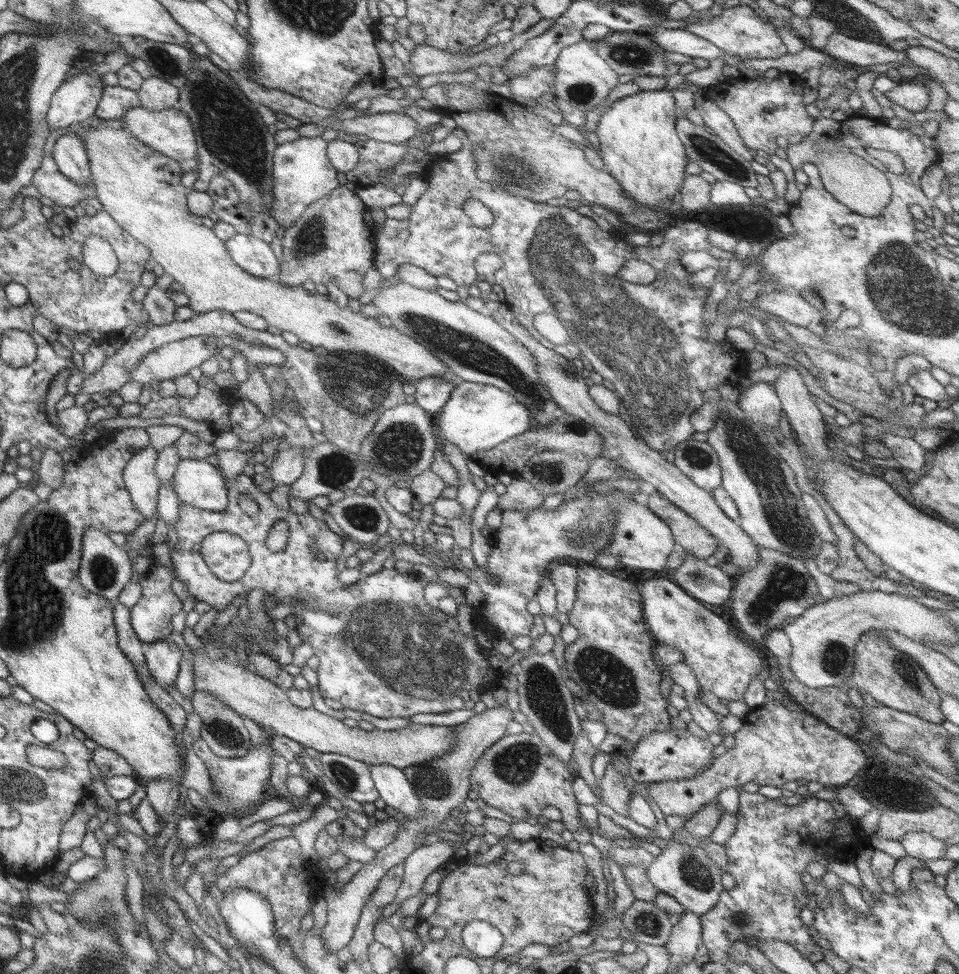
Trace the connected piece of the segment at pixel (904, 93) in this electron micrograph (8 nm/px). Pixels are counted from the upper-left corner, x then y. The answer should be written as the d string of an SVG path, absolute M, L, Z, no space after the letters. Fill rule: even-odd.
M909 80L909 82L901 82L899 86L885 92L883 96L891 102L891 106L917 114L923 112L923 108L929 102L929 88L921 80L913 80L913 82Z

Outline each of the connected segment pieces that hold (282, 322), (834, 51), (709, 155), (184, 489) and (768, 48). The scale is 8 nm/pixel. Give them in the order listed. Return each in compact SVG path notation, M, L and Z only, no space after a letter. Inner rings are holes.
M95 128L87 130L83 134L83 146L87 150L89 170L91 170L91 184L95 186L95 198L101 204L101 210L131 238L135 238L139 244L143 244L149 254L151 262L161 266L165 274L169 274L181 288L181 294L187 296L189 304L187 308L193 314L207 314L207 312L247 312L255 314L261 320L265 320L267 326L275 326L281 330L281 334L297 338L297 342L305 342L311 348L323 348L331 356L367 356L383 366L389 366L395 376L401 380L401 384L417 384L419 380L449 380L455 386L463 380L453 376L447 366L439 358L435 358L423 344L413 340L411 336L405 336L397 332L393 326L381 326L379 318L365 318L361 312L351 312L347 306L341 308L333 300L329 300L323 294L307 292L301 286L287 286L279 280L269 280L261 276L251 276L243 268L239 268L227 254L225 242L211 232L211 228L201 224L201 218L187 212L187 194L189 190L179 184L181 170L171 160L165 160L157 152L151 152L143 144L135 142L133 136L127 136L121 128Z
M837 32L829 36L823 52L841 64L851 64L851 66L859 66L859 68L877 66L877 64L881 64L881 66L899 64L899 66L915 70L915 66L911 62L907 62L905 52L891 50L883 44L855 40L855 38L849 38L845 34L837 34Z
M679 118L675 120L675 136L683 146L683 158L687 164L697 164L701 172L707 172L715 178L715 182L733 182L745 188L755 188L757 186L757 174L749 168L749 162L737 156L733 150L729 150L717 136L709 134L701 126L693 126L689 118Z
M179 460L173 478L173 492L177 494L177 500L181 506L199 508L203 512L223 512L227 506L227 486L221 470L211 466L207 460Z
M733 6L723 10L723 14L719 16L711 16L709 12L703 12L701 16L687 16L683 18L683 22L691 20L689 24L681 26L679 30L691 32L703 40L707 40L709 44L715 44L719 50L723 50L729 56L737 56L741 60L761 60L761 58L781 58L787 54L785 44L781 42L777 28L765 20L761 20L755 10L751 10L749 6ZM693 18L693 20L691 20Z

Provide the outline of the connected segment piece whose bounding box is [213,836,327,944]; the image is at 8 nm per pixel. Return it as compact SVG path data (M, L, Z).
M287 836L287 840L267 842L253 854L243 854L235 866L227 868L227 872L221 872L213 886L221 894L233 890L249 890L261 894L271 904L275 936L285 944L299 932L301 920L311 912L313 900L321 894L321 888L327 884L323 872L317 870L317 866L311 864L307 858L303 858L299 842Z

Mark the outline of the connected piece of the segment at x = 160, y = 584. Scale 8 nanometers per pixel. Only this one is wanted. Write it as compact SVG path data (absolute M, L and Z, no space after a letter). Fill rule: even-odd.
M157 562L153 564L153 568L149 568L147 578L139 582L139 586L141 586L141 598L129 610L129 622L131 622L131 632L133 632L135 640L139 640L143 644L151 644L151 642L159 642L159 640L169 640L169 634L173 630L171 616L175 616L175 614L181 612L181 602L171 592L169 584L171 584L169 570L165 570Z

